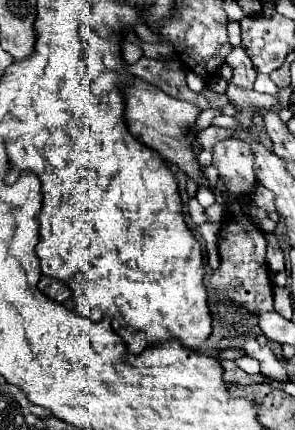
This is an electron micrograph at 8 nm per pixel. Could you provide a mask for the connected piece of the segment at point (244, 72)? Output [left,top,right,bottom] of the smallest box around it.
[227,46,257,88]

